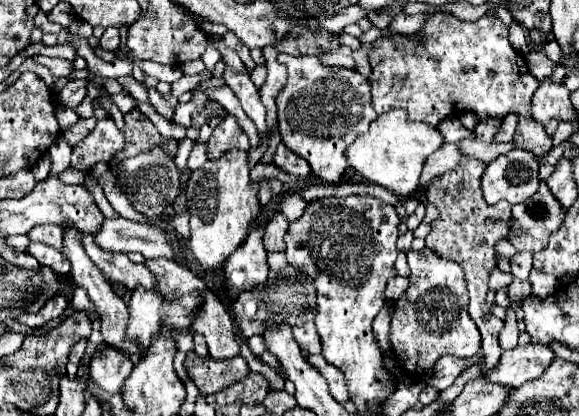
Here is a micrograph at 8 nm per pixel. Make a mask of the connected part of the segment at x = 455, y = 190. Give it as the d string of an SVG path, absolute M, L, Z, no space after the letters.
M465 158L457 164L455 170L445 172L443 176L435 178L427 190L427 200L439 210L439 218L431 222L431 232L425 238L427 248L437 252L445 260L453 260L463 266L467 290L469 290L469 316L475 320L481 336L483 336L483 374L487 374L491 368L497 366L501 348L497 342L499 332L503 330L505 322L491 314L487 304L487 292L489 292L489 274L497 268L495 258L495 244L499 240L509 238L509 220L511 220L511 204L509 202L497 202L489 206L481 192L481 176L485 172L485 164L481 160Z

